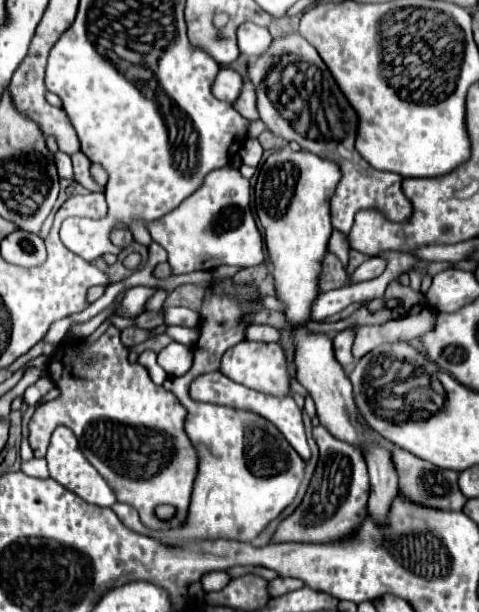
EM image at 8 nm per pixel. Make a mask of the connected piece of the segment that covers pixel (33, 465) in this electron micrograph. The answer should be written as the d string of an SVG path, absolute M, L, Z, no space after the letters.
M31 458L27 462L21 462L21 472L25 472L27 476L35 476L35 478L47 478L47 462L45 458Z

